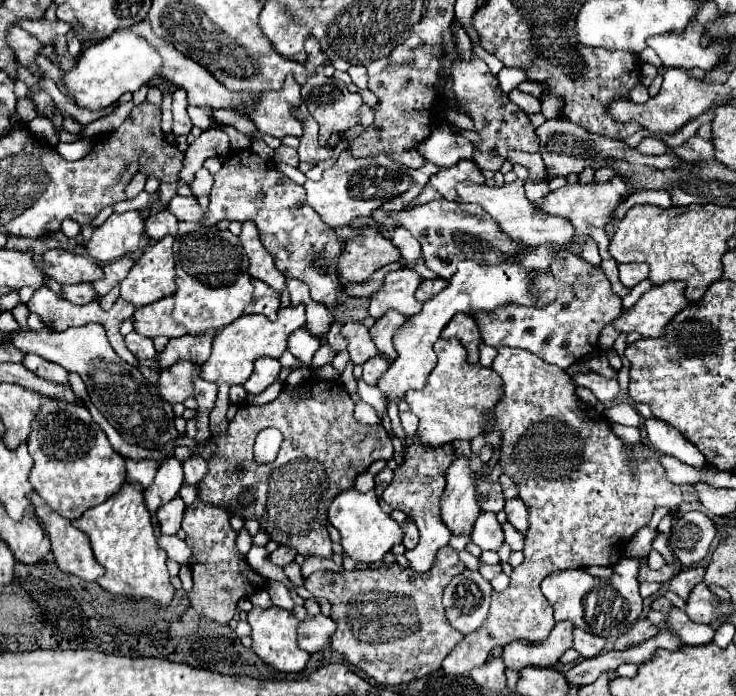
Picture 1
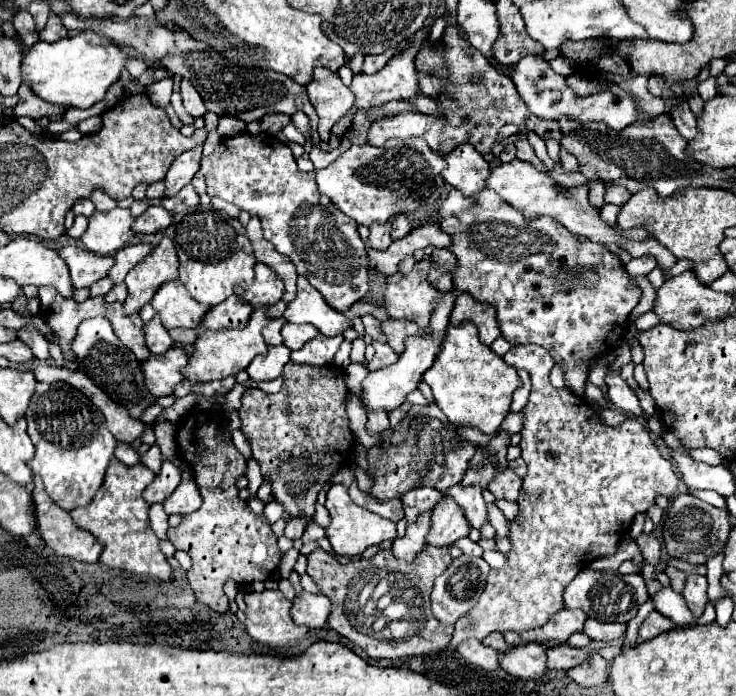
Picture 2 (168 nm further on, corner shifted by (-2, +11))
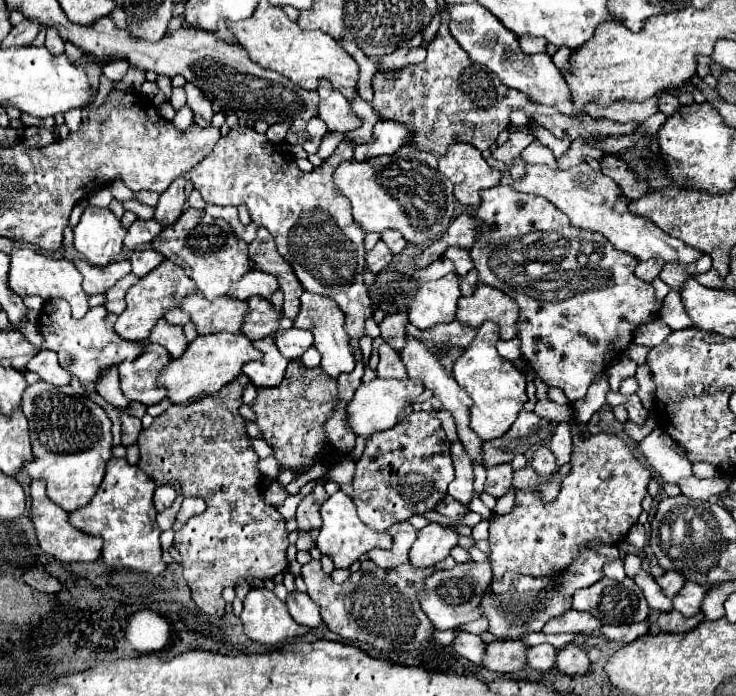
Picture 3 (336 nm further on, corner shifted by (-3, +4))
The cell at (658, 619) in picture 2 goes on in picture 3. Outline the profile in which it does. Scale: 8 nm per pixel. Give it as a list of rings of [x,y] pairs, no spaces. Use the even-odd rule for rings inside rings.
[[[679,611],[671,613],[661,613],[657,619],[657,627],[661,633],[687,633],[695,629],[703,621],[703,613],[695,617],[683,617]]]

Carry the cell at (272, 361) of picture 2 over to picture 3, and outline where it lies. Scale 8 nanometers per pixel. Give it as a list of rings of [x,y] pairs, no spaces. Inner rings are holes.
[[[273,337],[257,339],[257,341],[253,341],[253,345],[259,351],[263,351],[265,357],[261,361],[245,363],[243,373],[251,379],[251,383],[255,387],[273,387],[273,385],[281,383],[289,361],[277,351],[277,345],[275,345]]]

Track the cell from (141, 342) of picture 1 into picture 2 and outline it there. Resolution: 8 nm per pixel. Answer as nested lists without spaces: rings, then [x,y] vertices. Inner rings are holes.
[[[154,316],[148,324],[146,324],[146,346],[152,354],[164,354],[168,348],[172,348],[172,338],[168,334],[168,330],[162,326],[160,316]]]

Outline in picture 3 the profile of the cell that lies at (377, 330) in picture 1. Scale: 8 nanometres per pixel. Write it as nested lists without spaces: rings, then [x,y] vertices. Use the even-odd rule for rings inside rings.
[[[407,337],[405,339],[405,347],[399,351],[399,357],[403,361],[403,365],[407,367],[407,375],[409,377],[419,377],[423,381],[423,385],[427,389],[433,391],[435,397],[439,397],[445,405],[445,409],[449,409],[455,417],[455,425],[457,425],[457,435],[465,447],[465,451],[469,453],[469,457],[475,461],[481,461],[481,439],[475,435],[475,431],[469,429],[469,407],[471,407],[471,399],[469,395],[465,395],[465,391],[457,385],[457,381],[443,369],[441,365],[441,359],[439,359],[439,353],[431,351],[427,345],[423,345],[419,339],[413,339],[413,337]]]

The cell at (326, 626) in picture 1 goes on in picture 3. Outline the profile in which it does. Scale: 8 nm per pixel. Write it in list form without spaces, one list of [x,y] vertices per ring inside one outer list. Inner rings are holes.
[[[293,591],[289,593],[287,597],[287,607],[289,607],[289,613],[291,617],[299,623],[299,625],[305,625],[305,627],[319,627],[323,621],[321,621],[321,615],[319,615],[319,607],[309,599],[307,593],[299,593],[299,591]]]

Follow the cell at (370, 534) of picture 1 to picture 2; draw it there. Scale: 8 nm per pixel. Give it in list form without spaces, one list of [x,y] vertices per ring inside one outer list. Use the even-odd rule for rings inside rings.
[[[334,484],[328,490],[328,498],[326,498],[324,506],[330,512],[330,524],[326,528],[326,538],[330,540],[332,550],[340,556],[358,556],[368,546],[396,538],[396,524],[370,512],[370,510],[366,510],[366,508],[362,508],[362,506],[356,506],[348,496],[348,488],[342,484]]]

